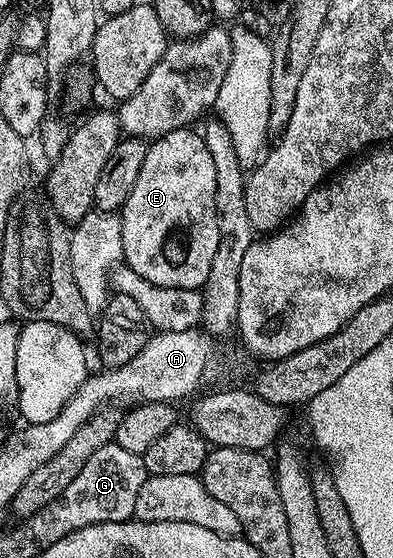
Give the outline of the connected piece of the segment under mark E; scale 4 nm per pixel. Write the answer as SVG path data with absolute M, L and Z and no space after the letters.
M192 127L175 129L149 144L142 171L138 171L138 183L134 183L130 199L126 199L123 209L118 213L122 231L123 264L158 287L200 289L206 283L206 275L210 275L210 262L214 260L214 251L218 248L214 159L210 157L203 136L194 130Z

